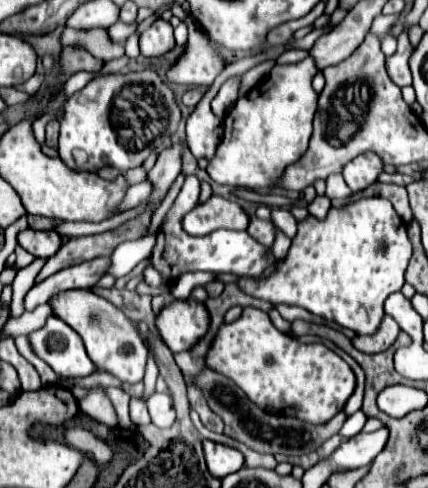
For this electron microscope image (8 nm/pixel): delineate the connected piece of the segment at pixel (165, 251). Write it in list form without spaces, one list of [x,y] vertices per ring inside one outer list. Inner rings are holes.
[[[187,176],[185,184],[183,184],[183,188],[181,188],[181,192],[179,192],[179,196],[175,200],[175,204],[167,212],[167,218],[165,218],[163,226],[157,232],[157,244],[155,244],[155,248],[151,252],[151,264],[165,276],[167,284],[165,284],[165,288],[157,290],[157,288],[147,286],[147,282],[141,282],[137,286],[139,294],[151,294],[151,296],[161,294],[163,296],[163,294],[169,292],[169,286],[175,280],[179,280],[179,276],[185,274],[185,272],[203,270],[203,272],[213,272],[213,274],[229,272],[229,274],[235,274],[235,276],[261,276],[275,262],[275,258],[269,252],[269,248],[259,244],[247,232],[215,230],[215,232],[211,232],[211,234],[207,234],[203,238],[187,234],[183,230],[183,226],[181,226],[181,220],[189,210],[193,210],[197,206],[197,200],[199,200],[199,180],[195,176]]]

